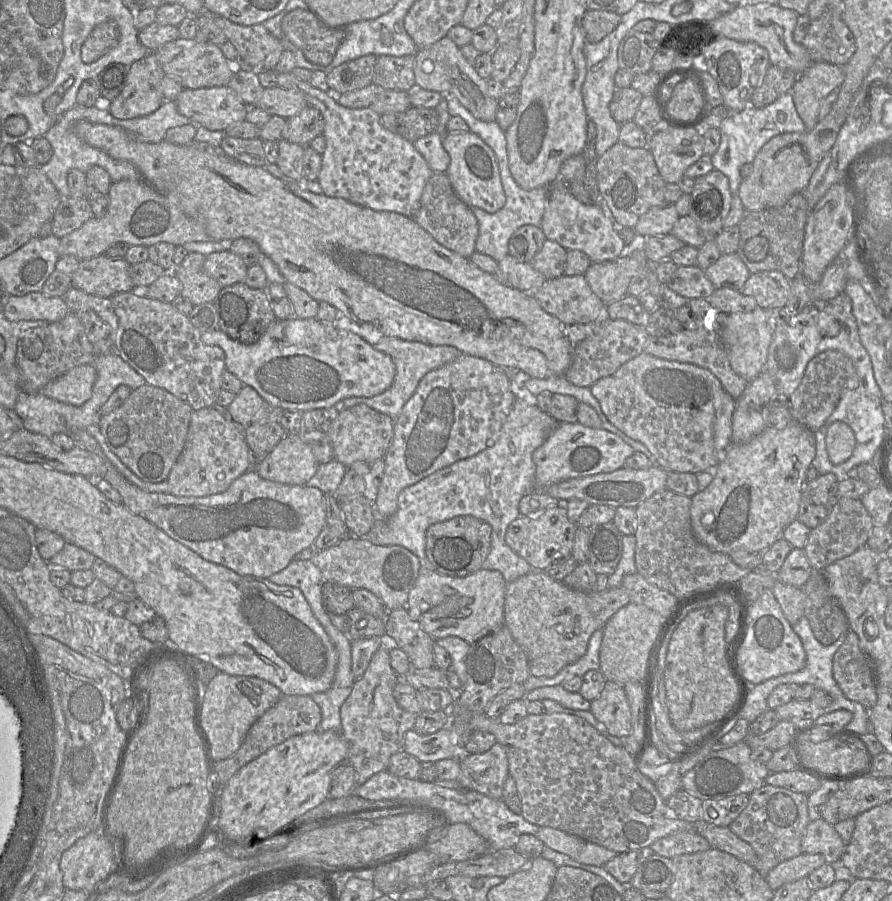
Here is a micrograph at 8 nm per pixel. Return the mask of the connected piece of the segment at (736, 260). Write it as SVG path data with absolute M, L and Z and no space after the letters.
M737 251L721 254L704 272L715 288L726 287L738 291L741 291L751 274Z

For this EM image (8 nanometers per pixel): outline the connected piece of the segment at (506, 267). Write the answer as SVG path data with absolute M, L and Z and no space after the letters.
M509 254L498 266L508 284L525 293L534 293L547 280L531 263L521 262Z

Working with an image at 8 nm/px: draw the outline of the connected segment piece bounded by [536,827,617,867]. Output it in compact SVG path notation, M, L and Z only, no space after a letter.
M540 827L536 837L545 846L566 854L582 864L603 867L617 855L615 851L608 850L575 835L551 827Z

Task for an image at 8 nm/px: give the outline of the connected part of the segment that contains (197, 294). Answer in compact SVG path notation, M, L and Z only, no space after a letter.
M191 252L174 269L174 273L182 283L181 295L194 306L214 302L222 289L222 285L206 273L205 260L205 255Z

